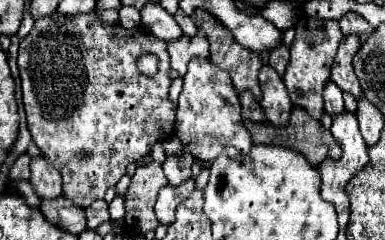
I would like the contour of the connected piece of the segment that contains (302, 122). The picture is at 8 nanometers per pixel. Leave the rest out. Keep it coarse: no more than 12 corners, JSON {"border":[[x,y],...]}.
{"border":[[302,108],[288,126],[244,120],[254,144],[288,146],[312,166],[340,158],[336,138]]}

